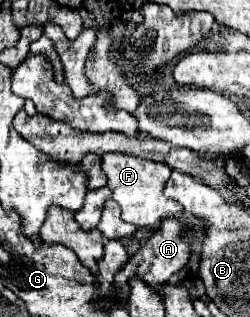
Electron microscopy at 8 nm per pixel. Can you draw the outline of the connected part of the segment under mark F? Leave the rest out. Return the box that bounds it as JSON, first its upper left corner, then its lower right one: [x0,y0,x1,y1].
[102,152,182,228]

